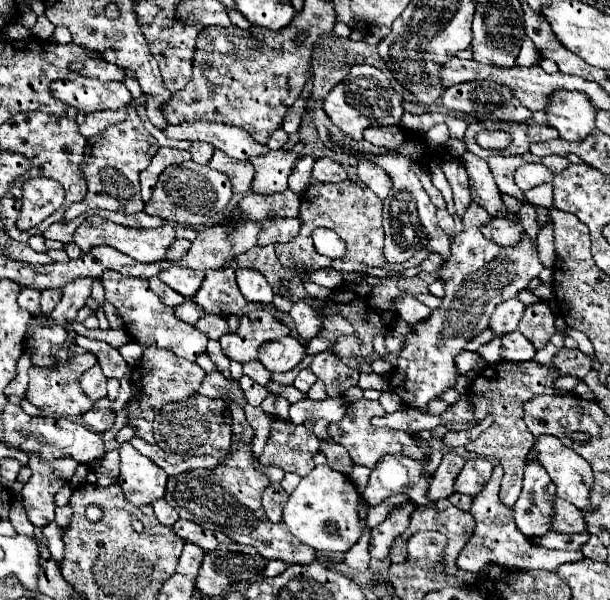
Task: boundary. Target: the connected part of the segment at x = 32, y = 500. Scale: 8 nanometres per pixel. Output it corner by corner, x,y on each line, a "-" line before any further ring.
30,456
28,466
32,470
30,480
22,488
22,504
34,526
46,526
54,520
54,484
68,484
74,476
78,462
74,458
46,460
42,456

